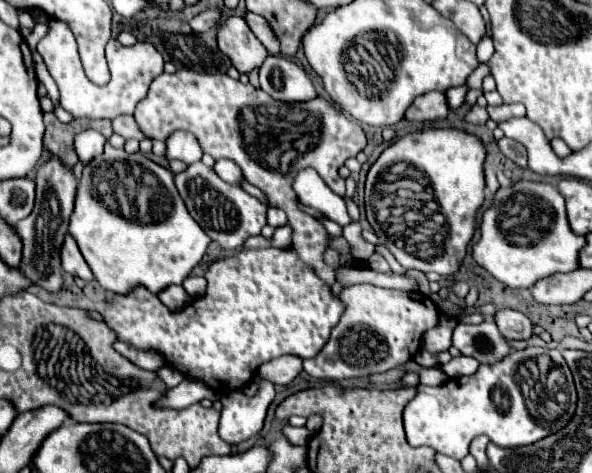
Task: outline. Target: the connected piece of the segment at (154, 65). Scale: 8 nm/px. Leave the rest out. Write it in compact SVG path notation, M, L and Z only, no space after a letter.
M64 21L50 23L48 35L40 39L38 53L42 55L48 73L52 75L52 79L60 89L60 105L74 117L90 117L90 119L114 119L118 115L132 115L136 103L146 97L150 83L162 73L164 67L164 59L158 53L158 49L154 49L152 43L136 43L134 47L124 47L116 39L110 39L106 45L106 61L112 79L102 87L94 85L84 75L76 39Z

